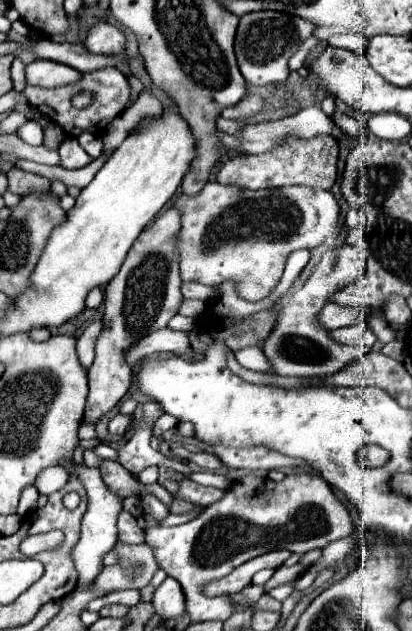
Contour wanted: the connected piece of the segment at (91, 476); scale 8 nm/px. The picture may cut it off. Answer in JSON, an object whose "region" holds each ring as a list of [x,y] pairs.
{"region":[[[74,465],[76,475],[82,479],[84,487],[86,487],[88,496],[88,507],[81,521],[80,541],[74,545],[72,549],[72,561],[80,573],[78,583],[90,583],[96,579],[96,575],[102,571],[102,559],[104,555],[114,547],[116,539],[118,539],[118,527],[116,527],[116,519],[122,511],[122,497],[118,497],[116,493],[112,493],[106,483],[102,481],[102,475],[98,469],[90,469],[90,467],[80,467]]]}

